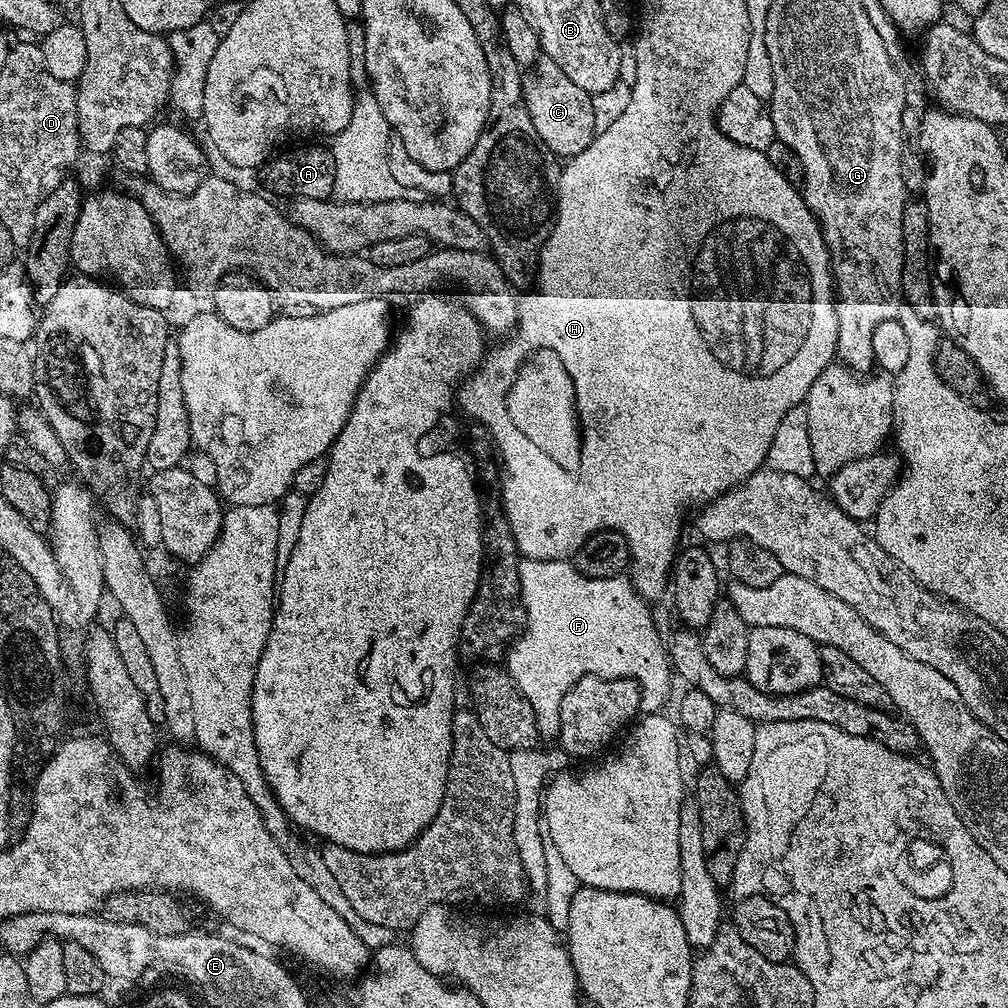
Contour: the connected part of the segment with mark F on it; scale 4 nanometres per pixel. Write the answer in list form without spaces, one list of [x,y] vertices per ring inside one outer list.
[[[575,572],[570,580],[564,576],[564,582],[564,588],[542,590],[552,600],[528,600],[528,616],[532,616],[528,636],[524,636],[520,644],[511,644],[506,653],[506,671],[526,701],[533,706],[541,737],[555,737],[559,733],[562,698],[583,676],[598,676],[602,680],[633,680],[640,688],[641,709],[648,714],[659,713],[664,699],[672,692],[674,673],[665,641],[660,641],[660,632],[652,621],[652,612],[648,609],[651,607],[636,591],[631,579],[615,576],[605,580],[587,580]]]

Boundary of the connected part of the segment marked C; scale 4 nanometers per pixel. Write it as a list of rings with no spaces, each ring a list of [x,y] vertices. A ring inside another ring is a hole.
[[[541,63],[535,72],[536,77],[532,81],[529,79],[524,85],[524,101],[530,110],[534,130],[538,130],[542,142],[550,146],[557,158],[571,158],[582,154],[582,150],[592,144],[598,131],[596,108],[592,105],[593,93],[582,90],[582,86],[574,86],[574,82],[566,78],[557,64]]]

